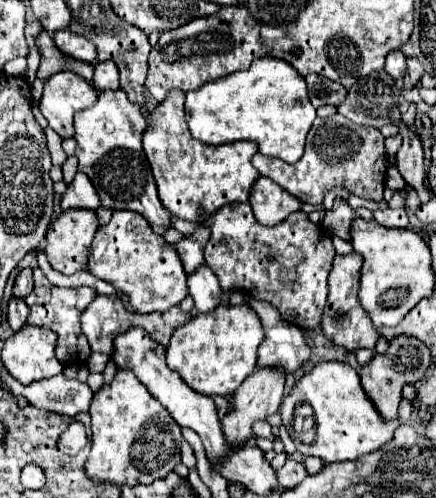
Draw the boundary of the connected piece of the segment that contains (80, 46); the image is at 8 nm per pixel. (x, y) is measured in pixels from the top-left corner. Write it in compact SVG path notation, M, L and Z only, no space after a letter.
M69 29L53 33L53 41L55 41L57 49L71 59L77 59L77 61L83 61L89 65L93 65L97 61L97 51L93 49L93 43L85 41L85 37L77 37L75 33L69 33Z

